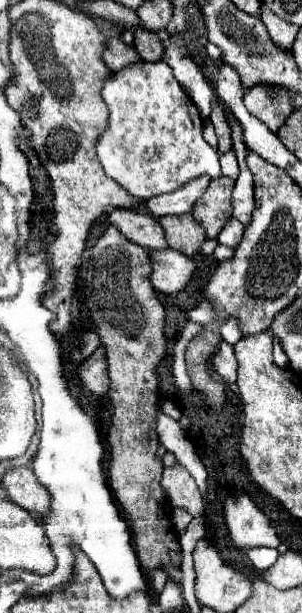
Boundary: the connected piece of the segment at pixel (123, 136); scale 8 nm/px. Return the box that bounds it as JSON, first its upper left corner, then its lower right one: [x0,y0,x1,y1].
[97,62,221,198]

